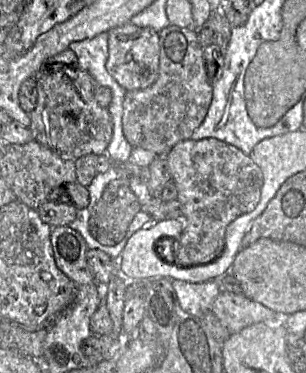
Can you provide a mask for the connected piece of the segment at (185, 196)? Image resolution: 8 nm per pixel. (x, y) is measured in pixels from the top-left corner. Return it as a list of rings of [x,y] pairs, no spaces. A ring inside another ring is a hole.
[[[215,138],[178,142],[166,155],[172,181],[181,203],[184,229],[175,248],[167,247],[173,264],[196,267],[217,260],[223,253],[227,226],[238,216],[252,211],[258,204],[263,174],[250,155]]]

